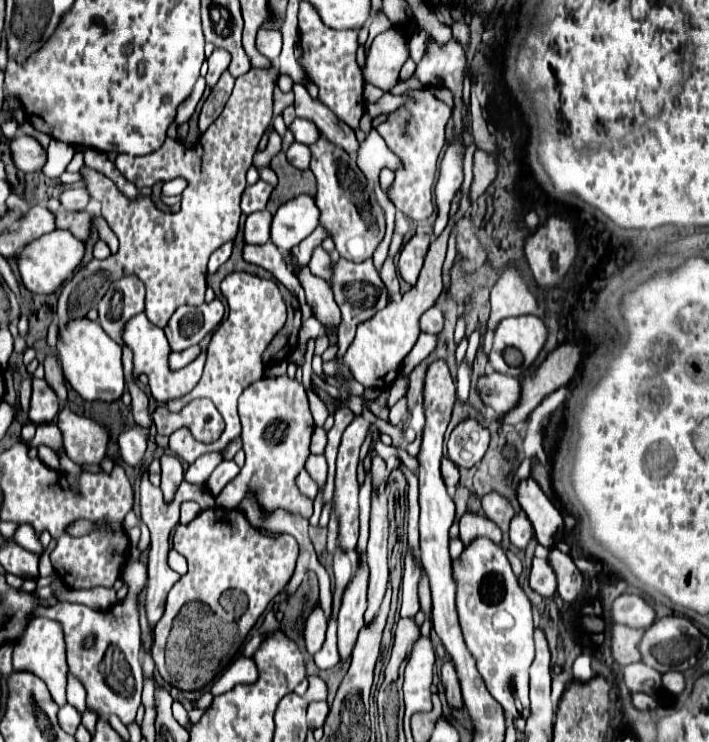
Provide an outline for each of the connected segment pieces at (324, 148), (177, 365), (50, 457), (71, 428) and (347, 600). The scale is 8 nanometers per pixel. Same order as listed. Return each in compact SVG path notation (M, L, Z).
M326 138L316 140L316 144L310 144L310 152L310 170L318 180L316 206L320 208L322 228L334 240L334 246L342 258L350 262L364 262L372 258L386 232L384 210L380 208L372 186L356 166L354 158L350 158L342 148L330 144Z
M192 346L192 348L184 350L184 352L172 352L172 354L170 354L170 368L172 368L172 370L184 368L184 366L190 364L200 352L202 352L200 346Z
M40 446L40 448L38 448L38 458L40 458L48 468L52 468L52 470L58 470L58 468L60 468L56 452L52 452L48 446Z
M68 404L60 408L56 424L62 430L66 454L76 464L84 462L100 464L100 460L106 456L108 446L108 434L100 424L86 416L74 414Z
M362 560L354 572L352 582L348 584L342 608L338 614L338 654L340 662L348 660L352 648L356 644L356 636L364 626L364 612L366 612L366 588L368 588L368 568Z

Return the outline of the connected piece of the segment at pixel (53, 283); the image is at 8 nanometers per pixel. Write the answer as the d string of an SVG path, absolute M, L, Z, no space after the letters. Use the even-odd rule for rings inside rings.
M54 230L48 232L34 242L26 244L16 254L16 264L20 272L20 282L34 294L52 294L56 288L60 288L80 266L84 256L84 242L72 236L66 230Z

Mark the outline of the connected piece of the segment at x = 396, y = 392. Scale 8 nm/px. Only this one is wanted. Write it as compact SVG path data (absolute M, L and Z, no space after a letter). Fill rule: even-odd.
M400 374L390 387L387 405L391 408L404 394L409 386L409 375Z

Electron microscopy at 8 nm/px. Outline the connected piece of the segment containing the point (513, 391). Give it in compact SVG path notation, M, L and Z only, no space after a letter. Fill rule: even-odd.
M498 372L484 374L478 378L476 390L478 390L482 402L488 408L492 408L496 416L502 416L504 412L508 412L516 406L516 400L520 396L520 380L498 374Z

